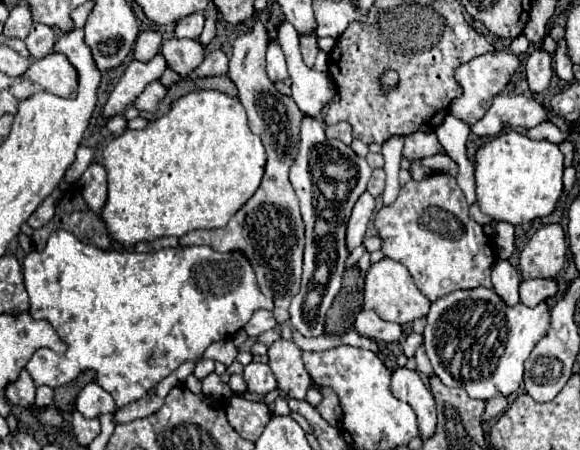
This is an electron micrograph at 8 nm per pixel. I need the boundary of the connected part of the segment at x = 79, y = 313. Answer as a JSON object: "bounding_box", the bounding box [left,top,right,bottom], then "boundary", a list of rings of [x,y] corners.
{"bounding_box":[23,230,273,410],"boundary":[[[55,230],[43,252],[32,251],[23,260],[25,288],[31,300],[33,318],[45,318],[67,342],[67,352],[59,356],[41,348],[27,362],[35,386],[63,386],[83,370],[97,372],[97,384],[113,394],[117,410],[143,398],[157,382],[177,370],[183,362],[195,362],[219,340],[233,338],[253,316],[253,310],[273,310],[273,300],[265,298],[257,286],[255,270],[241,250],[219,254],[209,246],[177,246],[159,252],[137,254],[131,250],[99,250],[79,242],[65,230]]]}

